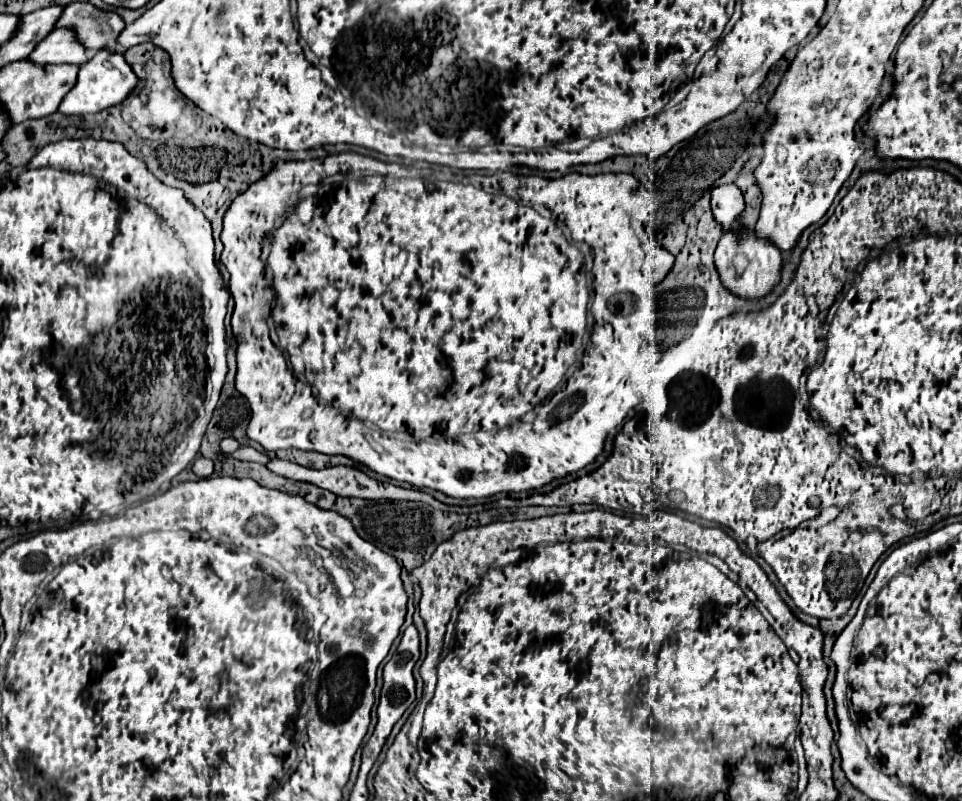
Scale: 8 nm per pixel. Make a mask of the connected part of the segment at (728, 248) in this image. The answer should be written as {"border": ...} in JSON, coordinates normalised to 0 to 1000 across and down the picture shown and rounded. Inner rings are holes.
{"border":[[[773,286],[771,298],[765,291],[753,291],[744,318],[742,318],[742,328],[744,328],[744,338],[748,343],[751,356],[765,371],[769,373],[778,373],[778,376],[788,376],[796,368],[802,366],[802,361],[809,356],[811,351],[811,338],[813,338],[813,318],[807,311],[807,306],[802,306],[798,298],[786,298],[786,291],[782,286]],[[765,316],[773,316],[775,318],[775,333],[771,338],[767,338],[763,333],[763,321]]]}

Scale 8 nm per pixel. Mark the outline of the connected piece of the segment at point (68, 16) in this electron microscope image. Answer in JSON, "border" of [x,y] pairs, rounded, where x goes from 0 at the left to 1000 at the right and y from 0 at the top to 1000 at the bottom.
{"border":[[[73,4],[67,9],[56,36],[75,36],[89,64],[100,66],[121,49],[129,26],[116,14],[104,14],[94,4]]]}

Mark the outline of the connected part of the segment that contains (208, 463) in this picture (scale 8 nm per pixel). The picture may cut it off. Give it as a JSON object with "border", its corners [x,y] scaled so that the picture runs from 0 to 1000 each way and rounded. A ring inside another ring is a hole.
{"border":[[[208,571],[204,573],[200,587],[206,596],[216,597],[222,589],[222,577],[219,573]]]}

